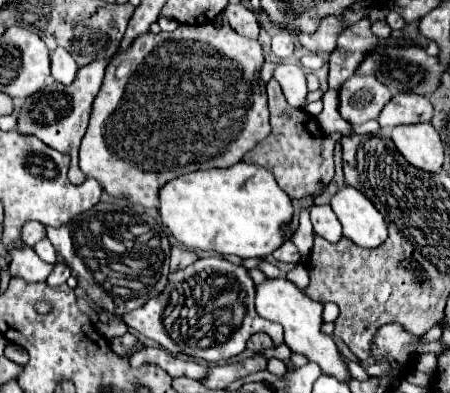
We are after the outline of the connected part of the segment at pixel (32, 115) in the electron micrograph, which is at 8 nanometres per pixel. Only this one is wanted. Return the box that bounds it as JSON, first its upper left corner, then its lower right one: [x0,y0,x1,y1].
[17,60,107,184]

